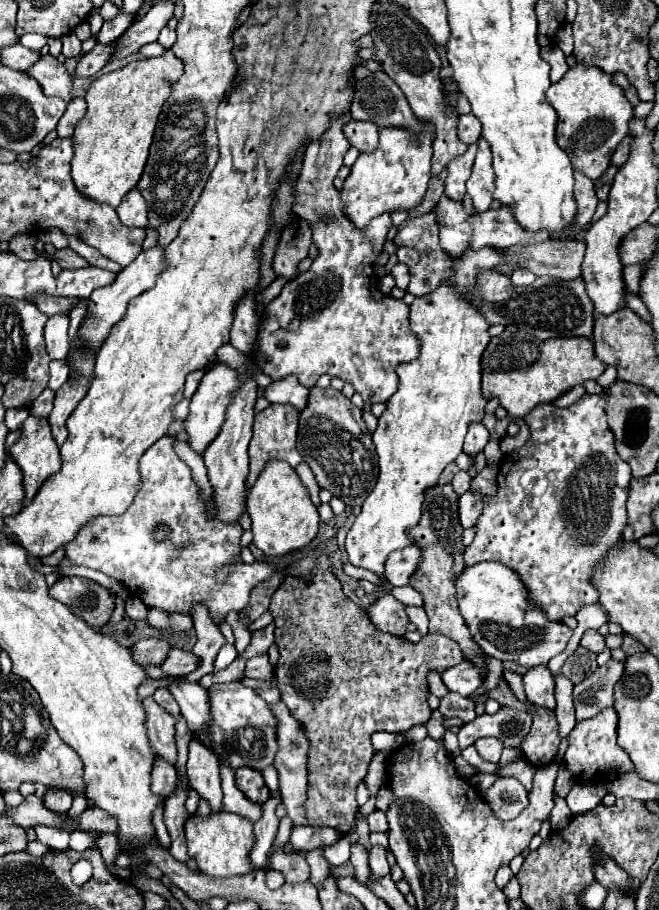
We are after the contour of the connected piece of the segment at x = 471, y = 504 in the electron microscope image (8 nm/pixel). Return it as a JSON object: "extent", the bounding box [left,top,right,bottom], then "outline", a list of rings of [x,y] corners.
{"extent":[458,491,484,529],"outline":[[[468,491],[458,499],[458,517],[460,517],[460,525],[464,529],[476,525],[476,519],[480,517],[480,511],[482,511],[482,505],[484,505],[484,501],[482,501],[480,493]]]}

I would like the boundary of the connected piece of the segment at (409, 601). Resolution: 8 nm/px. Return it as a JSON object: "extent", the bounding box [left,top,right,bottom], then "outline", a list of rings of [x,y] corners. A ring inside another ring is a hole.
{"extent":[392,585,424,607],"outline":[[[410,585],[392,589],[392,595],[394,595],[396,599],[404,599],[406,605],[418,605],[418,607],[424,605],[424,597],[422,597],[414,587],[410,587]]]}

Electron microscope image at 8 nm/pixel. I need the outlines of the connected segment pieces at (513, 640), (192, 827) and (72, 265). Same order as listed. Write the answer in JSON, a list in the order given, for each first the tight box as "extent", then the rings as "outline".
[{"extent":[456,563,572,667],"outline":[[[478,563],[464,567],[456,579],[456,599],[460,615],[480,649],[500,661],[516,661],[526,667],[546,665],[552,657],[566,649],[572,629],[564,623],[552,623],[540,609],[528,603],[528,591],[522,587],[518,575],[502,563]]]},{"extent":[186,811,256,877],"outline":[[[220,811],[210,813],[208,817],[192,815],[186,821],[186,839],[188,839],[188,855],[196,859],[200,873],[210,877],[234,877],[234,875],[248,875],[256,871],[250,863],[250,851],[256,843],[252,821]]]},{"extent":[48,247,88,269],"outline":[[[70,247],[56,251],[56,253],[54,253],[54,255],[50,255],[48,259],[58,261],[62,269],[82,269],[82,267],[86,267],[86,265],[88,265],[88,261],[86,261],[84,257],[80,257],[76,251],[72,251]]]}]

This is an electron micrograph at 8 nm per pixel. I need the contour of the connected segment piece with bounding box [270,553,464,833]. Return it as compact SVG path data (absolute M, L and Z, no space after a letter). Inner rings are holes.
M320 553L320 557L316 559L316 567L310 575L310 579L304 579L304 577L298 577L298 575L288 575L282 585L274 591L272 595L272 603L270 603L270 611L274 615L274 625L276 625L276 645L280 649L280 659L278 659L278 665L276 665L276 687L280 689L280 695L284 699L284 703L288 705L290 713L294 715L294 719L302 725L306 737L308 737L308 799L304 801L304 809L306 809L306 821L310 827L334 827L334 829L340 829L344 833L348 833L352 829L352 821L354 821L354 815L358 811L358 803L356 803L356 787L362 783L362 779L366 777L366 769L368 769L368 763L374 755L374 749L372 749L372 743L370 743L370 737L374 731L390 731L390 733L402 733L408 731L410 727L414 725L422 725L426 723L430 717L432 717L432 709L428 707L428 693L430 693L430 687L428 687L428 671L438 671L440 675L448 669L448 667L454 667L458 663L464 661L464 653L460 651L460 645L444 635L432 635L428 633L426 637L422 637L420 643L410 643L406 641L404 637L396 637L396 635L390 635L390 633L382 633L382 631L376 631L372 627L372 623L368 621L368 615L364 609L360 609L360 605L352 603L344 593L342 593L342 583L338 581L338 577L334 575L332 571L332 563L330 563L330 557L326 553Z

